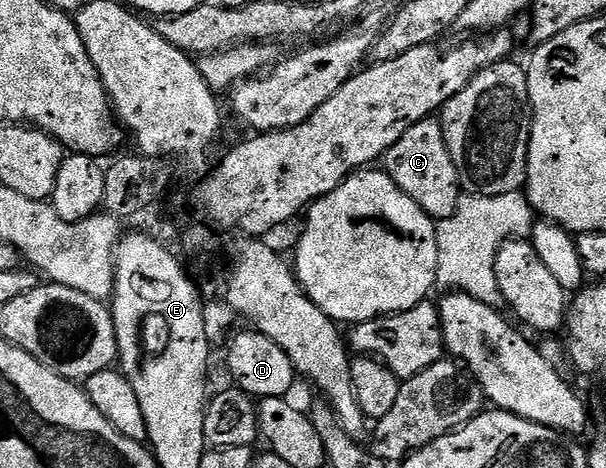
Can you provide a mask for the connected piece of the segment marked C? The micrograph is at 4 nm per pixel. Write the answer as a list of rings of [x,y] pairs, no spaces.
[[[427,118],[416,122],[386,152],[384,170],[396,182],[420,210],[424,210],[431,220],[437,222],[448,218],[458,208],[458,202],[464,193],[458,184],[456,162],[452,162],[452,154],[448,154],[448,146],[444,142],[444,130],[437,119]]]

